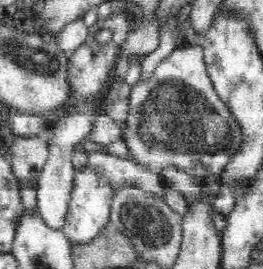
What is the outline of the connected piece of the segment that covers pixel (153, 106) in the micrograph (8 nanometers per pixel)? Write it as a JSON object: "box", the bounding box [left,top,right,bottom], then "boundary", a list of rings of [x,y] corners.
{"box":[122,43,245,178],"boundary":[[[188,43],[186,47],[177,47],[156,65],[150,78],[141,77],[139,80],[130,89],[127,118],[123,123],[122,139],[128,147],[128,160],[156,174],[162,174],[163,170],[174,167],[196,178],[220,175],[233,161],[234,155],[238,155],[237,151],[244,145],[245,136],[230,108],[226,107],[226,103],[220,100],[214,90],[206,72],[203,47]]]}

